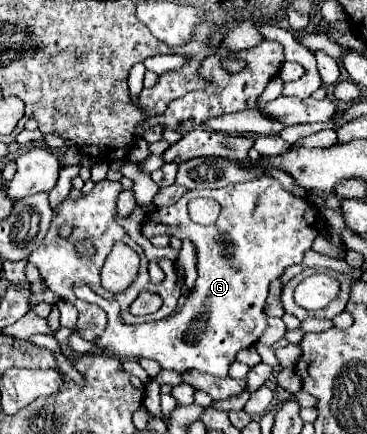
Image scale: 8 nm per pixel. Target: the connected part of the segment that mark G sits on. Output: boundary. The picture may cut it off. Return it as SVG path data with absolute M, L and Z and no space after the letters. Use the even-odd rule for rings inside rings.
M258 178L220 189L190 190L176 204L156 208L148 214L140 232L148 240L154 236L170 236L194 244L198 266L194 288L176 314L164 320L128 326L120 318L116 300L106 300L88 286L76 284L76 298L98 304L108 314L108 326L96 336L94 344L118 358L152 358L161 369L200 370L216 378L226 378L236 354L256 344L266 332L268 316L264 306L270 282L276 280L286 266L302 264L314 238L326 236L324 220L318 218L314 206L286 192L274 178ZM194 198L212 198L220 204L222 210L214 226L200 226L190 220L188 202Z

